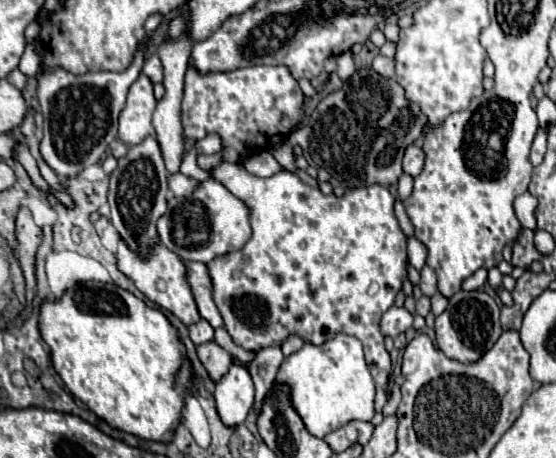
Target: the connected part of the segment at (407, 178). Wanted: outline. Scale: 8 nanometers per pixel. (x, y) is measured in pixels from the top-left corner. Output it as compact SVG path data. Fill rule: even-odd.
M402 174L400 182L398 182L398 198L400 200L406 200L412 194L412 186L414 186L412 176L410 174Z

